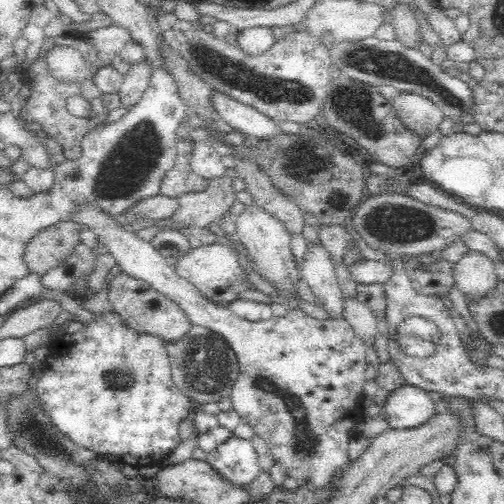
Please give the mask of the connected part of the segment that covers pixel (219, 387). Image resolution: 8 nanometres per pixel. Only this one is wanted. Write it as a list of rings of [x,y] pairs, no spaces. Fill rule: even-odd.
[[[192,325],[183,338],[166,341],[164,346],[171,364],[174,384],[189,398],[196,409],[201,404],[218,403],[224,396],[229,396],[239,368],[234,351],[220,334]]]

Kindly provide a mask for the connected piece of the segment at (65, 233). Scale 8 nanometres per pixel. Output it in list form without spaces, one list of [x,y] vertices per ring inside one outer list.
[[[76,221],[60,222],[44,228],[26,244],[22,256],[23,264],[30,273],[43,275],[56,268],[64,258],[72,254],[76,244],[81,243],[80,228]]]

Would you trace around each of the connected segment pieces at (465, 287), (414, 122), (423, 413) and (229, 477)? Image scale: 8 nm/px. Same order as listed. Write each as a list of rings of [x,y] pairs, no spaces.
[[[470,251],[465,258],[453,264],[452,276],[466,303],[478,302],[501,280],[492,261],[476,251]]]
[[[400,93],[394,97],[394,110],[398,118],[413,133],[422,137],[438,130],[443,112],[430,99],[412,93]]]
[[[406,384],[396,388],[388,396],[381,413],[390,428],[418,428],[437,414],[434,406],[436,404],[430,397],[430,393],[414,385]]]
[[[230,436],[206,456],[205,462],[225,483],[247,488],[261,474],[258,457],[252,443]]]

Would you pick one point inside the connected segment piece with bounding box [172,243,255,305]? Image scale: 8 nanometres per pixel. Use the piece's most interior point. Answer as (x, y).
(214, 269)

